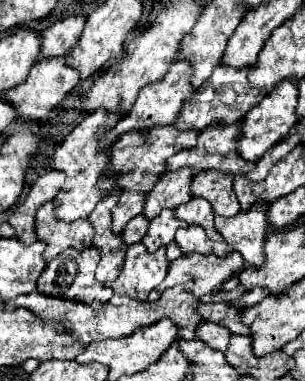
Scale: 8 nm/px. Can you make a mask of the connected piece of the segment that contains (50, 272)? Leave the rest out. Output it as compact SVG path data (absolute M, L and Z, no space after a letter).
M89 246L85 250L75 250L75 248L63 250L41 272L41 276L37 280L37 290L43 292L43 294L59 296L59 298L73 298L73 300L89 302L93 306L105 304L113 296L113 290L105 288L105 284L97 282L97 278L95 278L95 268L97 268L99 258L101 258L101 250L95 248L95 246Z

